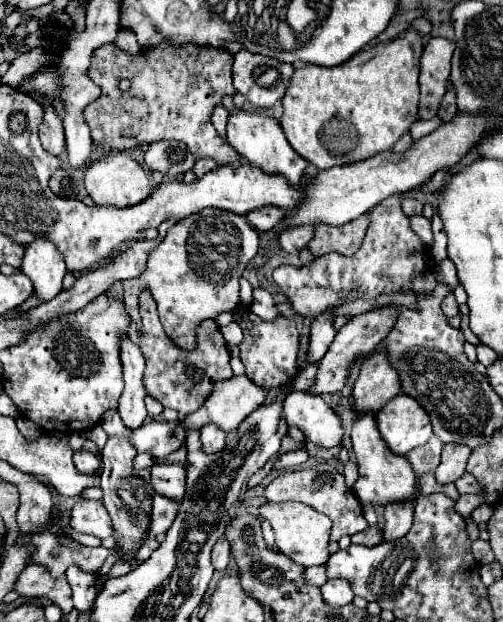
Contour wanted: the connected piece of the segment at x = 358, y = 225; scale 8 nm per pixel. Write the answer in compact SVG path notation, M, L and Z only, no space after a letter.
M367 214L343 224L343 226L327 226L319 224L313 240L307 244L307 250L313 258L319 258L329 252L339 252L343 256L353 256L361 248L361 240L367 230Z

